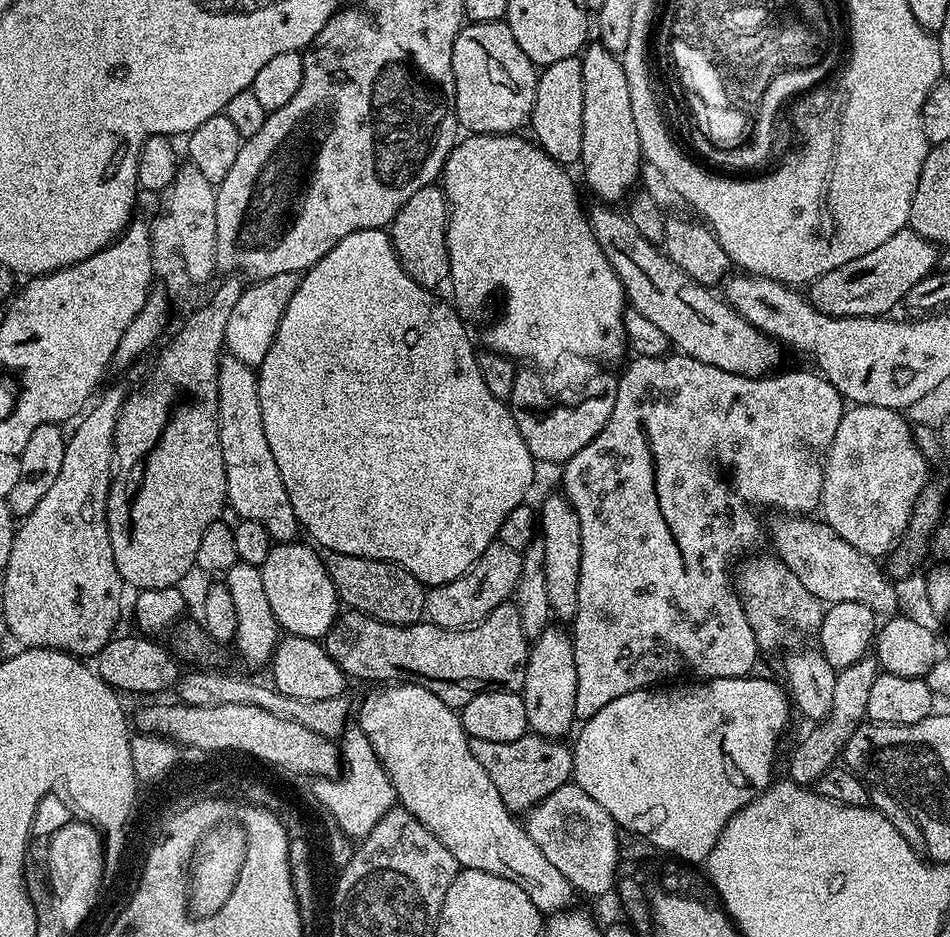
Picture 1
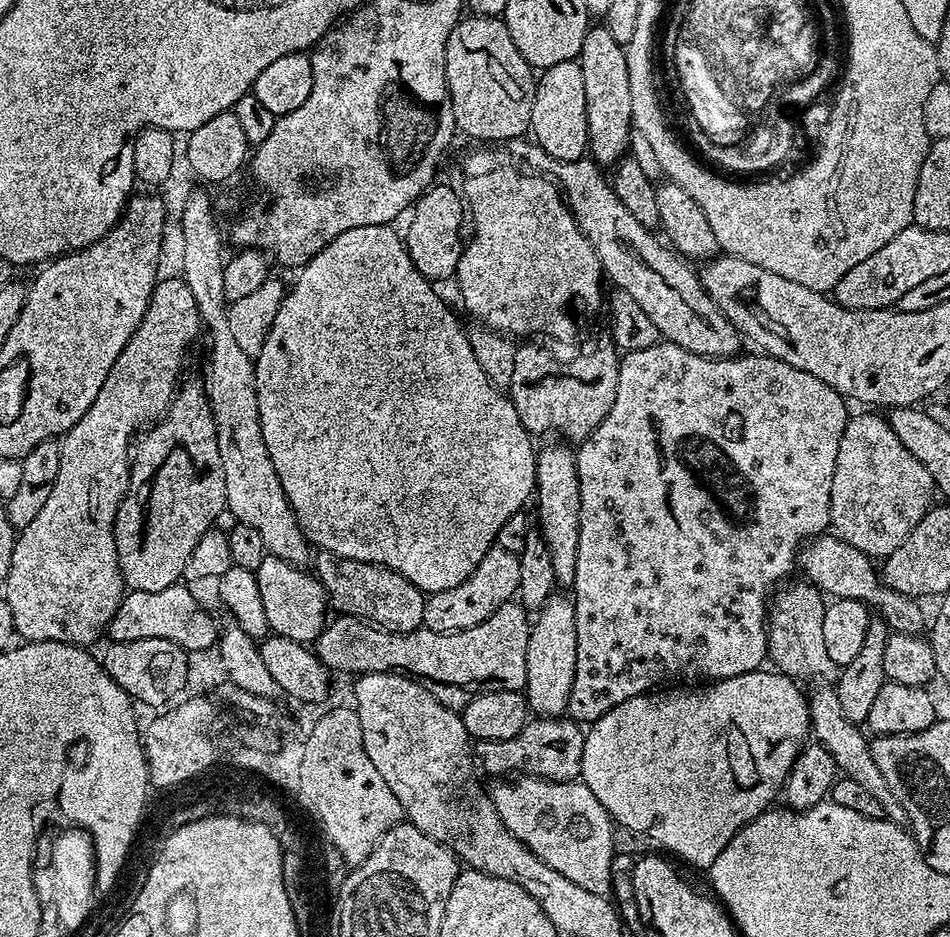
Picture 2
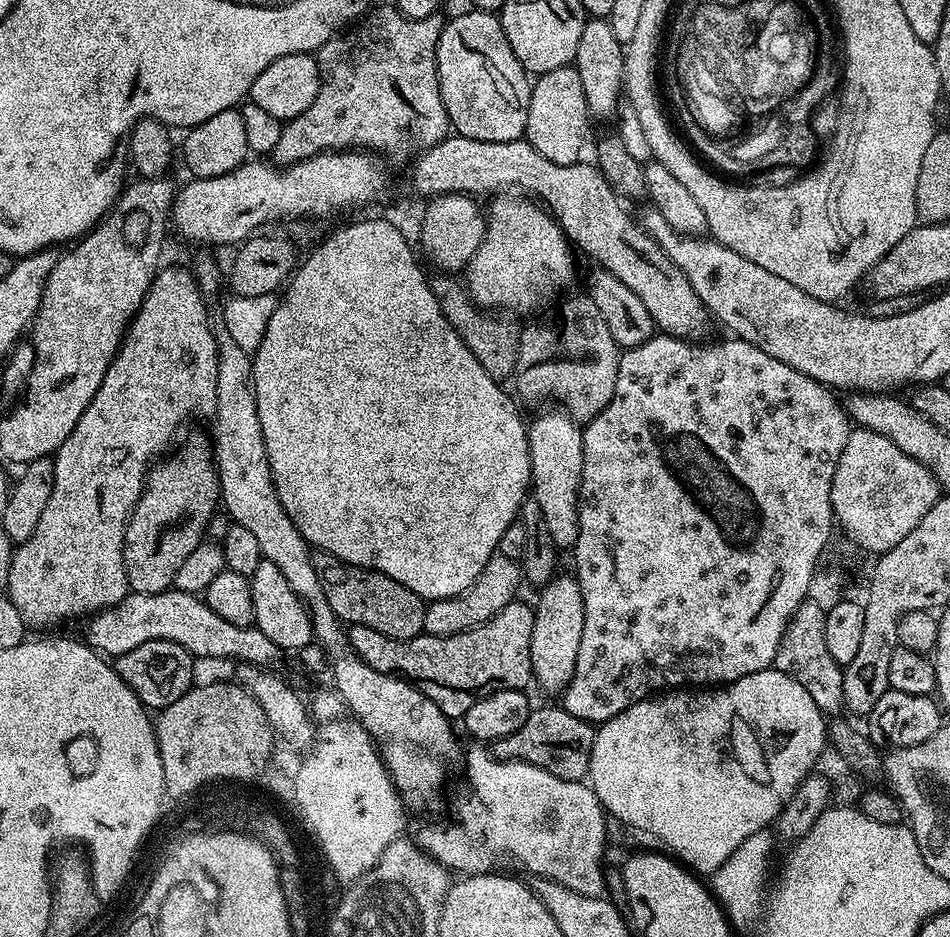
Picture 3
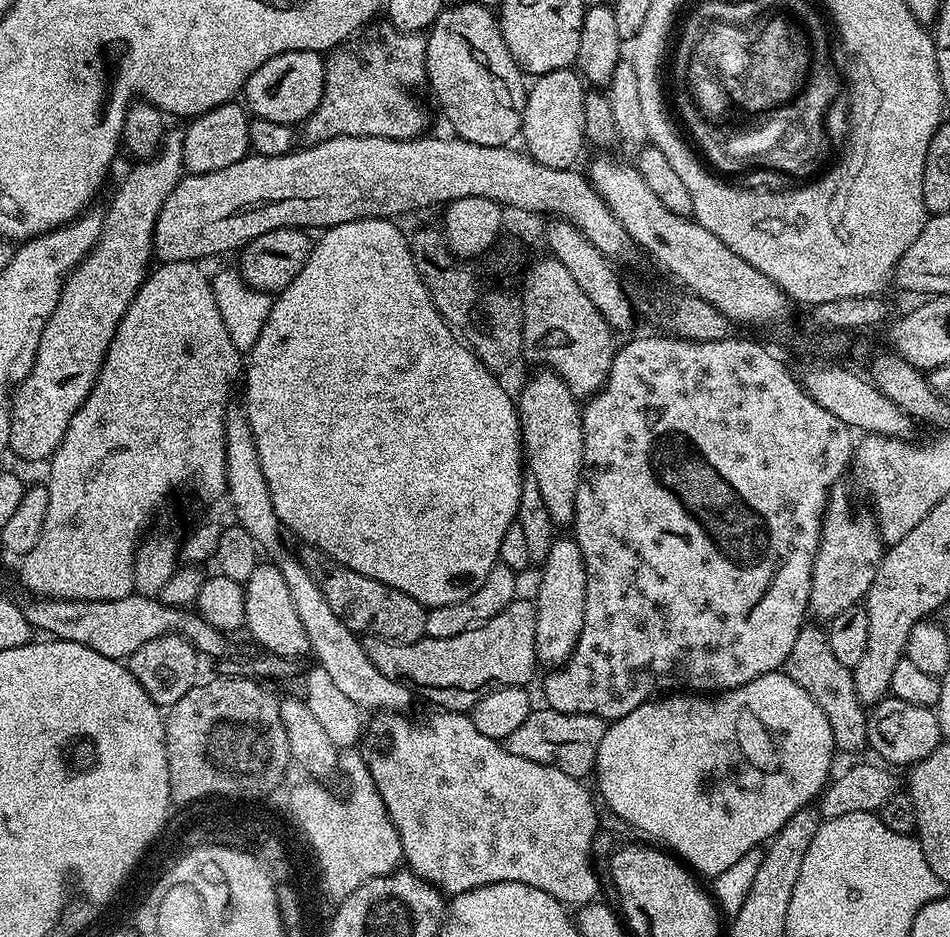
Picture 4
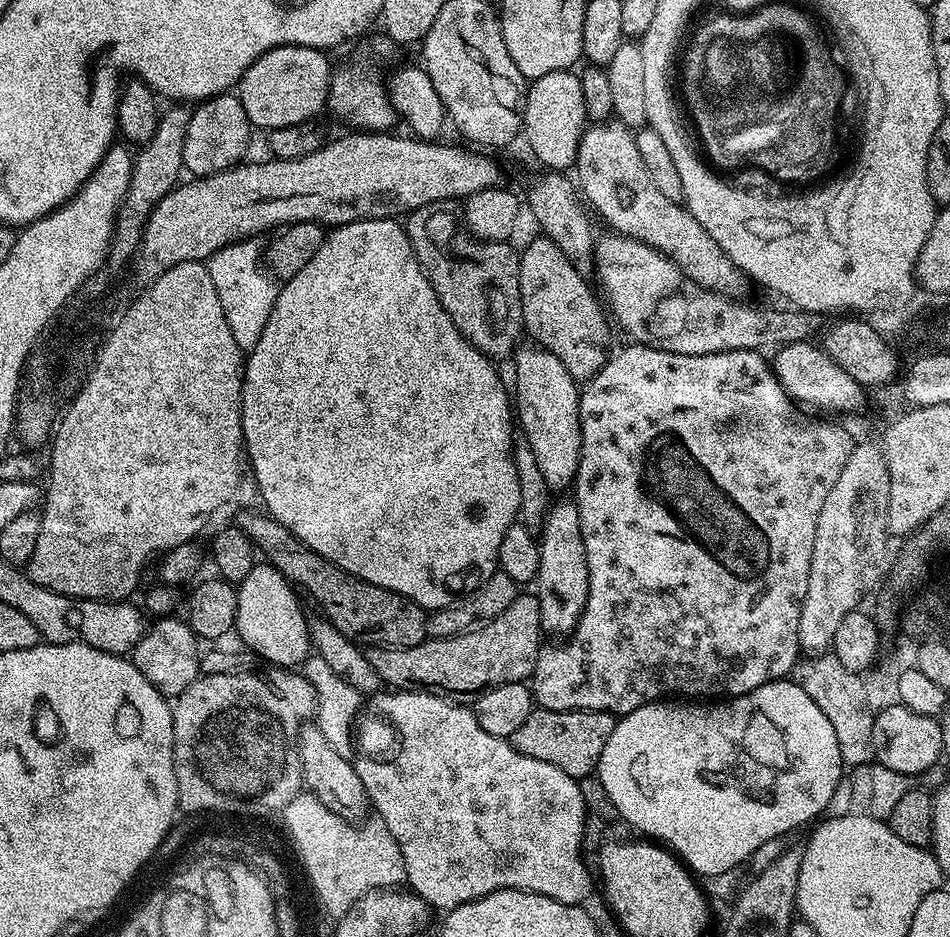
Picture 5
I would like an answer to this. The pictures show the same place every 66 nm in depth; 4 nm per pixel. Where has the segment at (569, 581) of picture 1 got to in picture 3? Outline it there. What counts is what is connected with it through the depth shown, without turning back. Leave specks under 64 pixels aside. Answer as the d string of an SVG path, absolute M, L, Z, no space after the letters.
M540 412L527 425L528 449L530 450L530 470L532 482L530 496L542 506L542 519L550 530L550 538L554 538L557 549L575 549L578 530L580 529L580 483L582 482L582 462L584 461L584 433L581 425L573 420L567 412Z

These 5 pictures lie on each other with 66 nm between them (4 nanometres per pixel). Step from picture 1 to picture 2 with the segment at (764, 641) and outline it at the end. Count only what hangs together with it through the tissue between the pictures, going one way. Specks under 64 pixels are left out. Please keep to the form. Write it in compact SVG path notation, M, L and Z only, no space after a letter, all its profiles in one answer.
M807 582L792 584L785 592L775 593L767 613L768 621L768 654L772 660L771 667L775 671L791 676L797 682L804 680L835 681L838 666L830 662L830 654L826 654L824 635L822 634L822 618L826 607L825 597L819 588Z

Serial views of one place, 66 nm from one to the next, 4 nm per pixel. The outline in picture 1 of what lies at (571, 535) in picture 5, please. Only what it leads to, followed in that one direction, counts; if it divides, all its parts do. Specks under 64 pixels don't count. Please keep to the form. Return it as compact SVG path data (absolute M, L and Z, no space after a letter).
M549 626L539 638L531 641L526 662L526 678L522 695L526 706L526 722L535 735L564 738L577 723L576 691L578 670L574 666L571 635L560 626Z

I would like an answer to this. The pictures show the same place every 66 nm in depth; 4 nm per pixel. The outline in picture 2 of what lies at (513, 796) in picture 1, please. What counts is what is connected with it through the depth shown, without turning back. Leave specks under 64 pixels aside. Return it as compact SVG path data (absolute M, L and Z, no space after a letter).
M532 718L517 736L505 741L475 741L474 756L482 768L484 763L485 770L496 776L492 778L511 777L519 773L519 768L528 760L527 775L552 780L555 784L567 784L579 777L585 735L585 729L571 718Z

